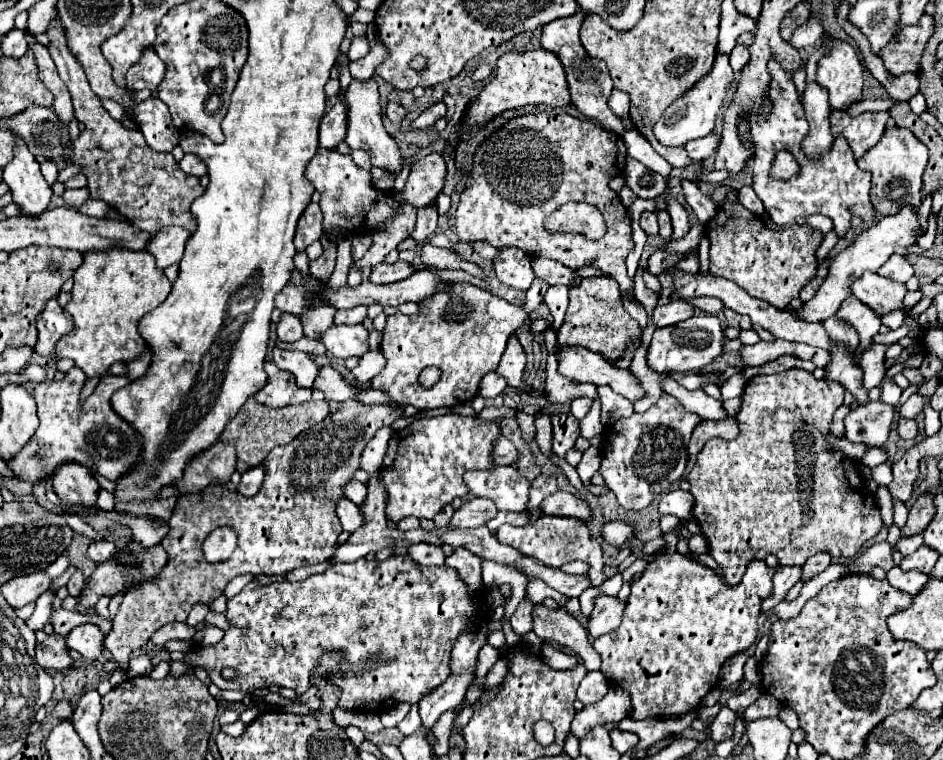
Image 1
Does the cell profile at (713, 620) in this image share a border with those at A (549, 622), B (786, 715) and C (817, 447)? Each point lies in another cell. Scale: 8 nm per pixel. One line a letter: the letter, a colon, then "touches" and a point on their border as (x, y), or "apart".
A: touches (597, 652)
B: apart
C: touches (743, 574)

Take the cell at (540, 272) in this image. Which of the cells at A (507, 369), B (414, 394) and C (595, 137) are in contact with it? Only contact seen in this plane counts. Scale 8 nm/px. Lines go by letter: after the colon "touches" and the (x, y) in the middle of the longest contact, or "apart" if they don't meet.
A: apart
B: touches (543, 279)
C: touches (569, 266)

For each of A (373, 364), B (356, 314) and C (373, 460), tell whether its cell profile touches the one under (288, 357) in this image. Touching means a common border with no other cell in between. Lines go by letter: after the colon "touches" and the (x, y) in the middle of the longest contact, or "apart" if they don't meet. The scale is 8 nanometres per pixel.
A: apart
B: apart
C: apart

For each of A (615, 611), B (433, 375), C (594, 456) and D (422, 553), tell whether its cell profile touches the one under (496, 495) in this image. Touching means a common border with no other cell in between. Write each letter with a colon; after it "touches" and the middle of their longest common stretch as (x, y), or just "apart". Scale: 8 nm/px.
A: apart
B: apart
C: apart
D: apart

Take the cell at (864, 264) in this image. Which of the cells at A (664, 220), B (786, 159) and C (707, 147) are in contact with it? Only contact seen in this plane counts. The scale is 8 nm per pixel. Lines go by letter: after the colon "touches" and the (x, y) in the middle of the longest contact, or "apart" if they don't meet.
A: apart
B: apart
C: apart

